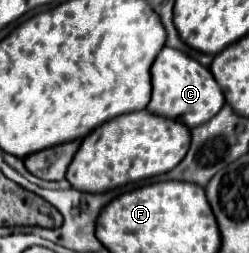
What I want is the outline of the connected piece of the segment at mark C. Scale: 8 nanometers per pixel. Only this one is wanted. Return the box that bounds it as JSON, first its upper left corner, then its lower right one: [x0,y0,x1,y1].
[148,46,224,128]

